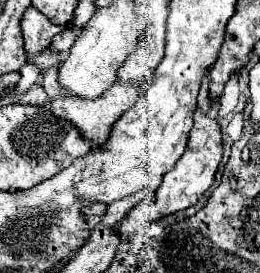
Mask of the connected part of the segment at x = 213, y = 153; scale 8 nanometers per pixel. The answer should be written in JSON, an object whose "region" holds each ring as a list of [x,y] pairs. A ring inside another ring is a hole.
{"region":[[[205,75],[201,91],[199,91],[197,111],[193,115],[195,123],[193,123],[193,129],[189,133],[187,149],[181,155],[181,159],[175,163],[175,167],[169,173],[165,173],[163,183],[161,183],[161,187],[155,193],[155,201],[147,203],[147,205],[143,201],[137,203],[129,211],[129,215],[115,225],[117,233],[121,237],[121,243],[127,243],[129,237],[135,235],[145,223],[159,221],[161,217],[167,217],[171,213],[183,211],[187,207],[193,207],[199,201],[199,197],[213,185],[215,171],[217,171],[217,167],[221,163],[221,155],[223,155],[223,149],[221,149],[221,129],[219,129],[219,123],[217,123],[217,111],[219,111],[219,103],[211,103],[209,101],[209,75]]]}

